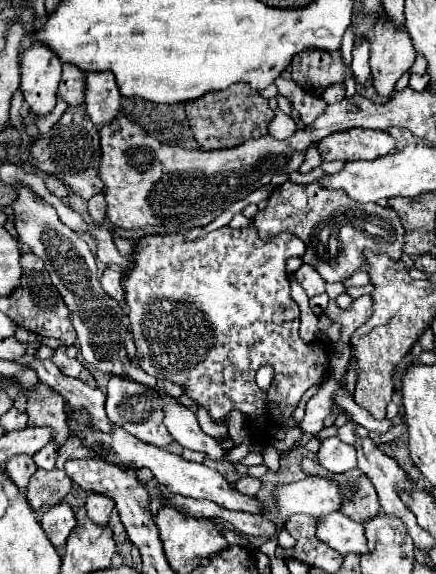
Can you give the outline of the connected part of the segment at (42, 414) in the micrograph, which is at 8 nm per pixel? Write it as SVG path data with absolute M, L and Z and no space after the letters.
M36 383L28 395L28 425L54 429L54 441L64 443L68 435L66 401L44 383Z

